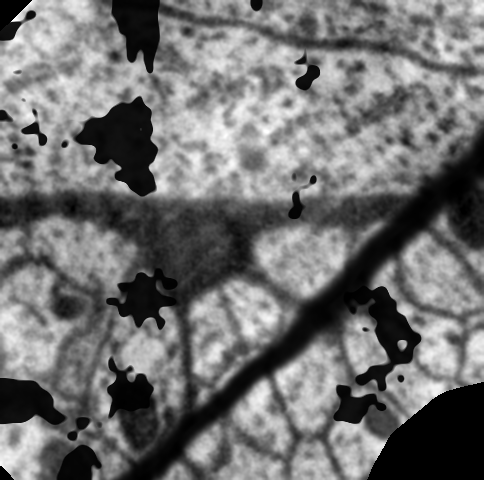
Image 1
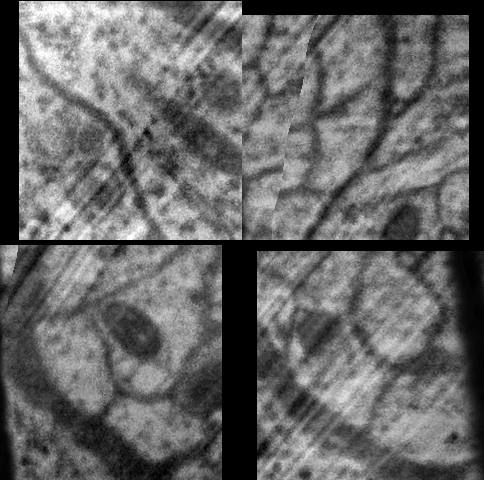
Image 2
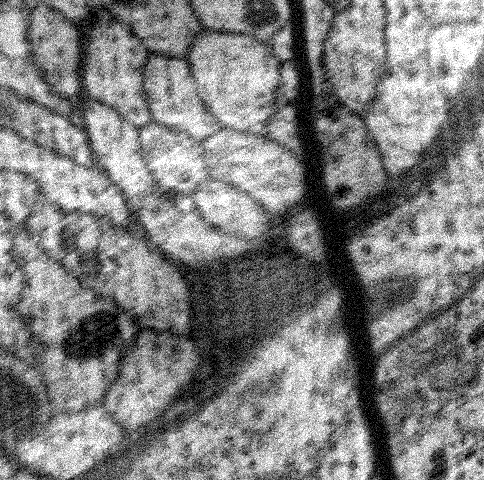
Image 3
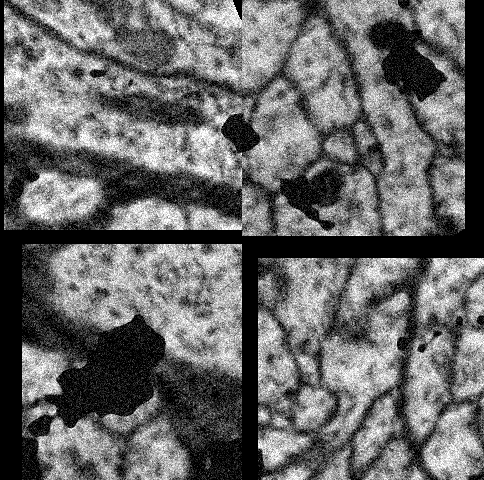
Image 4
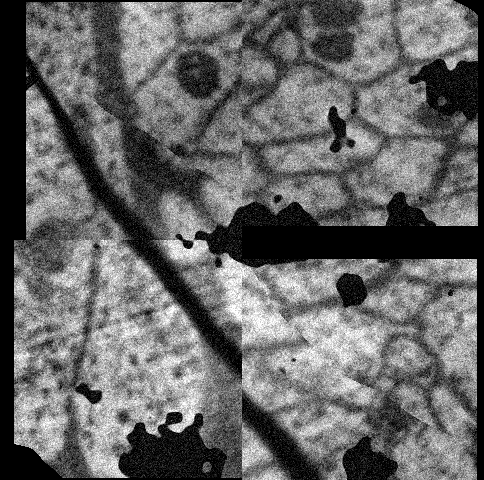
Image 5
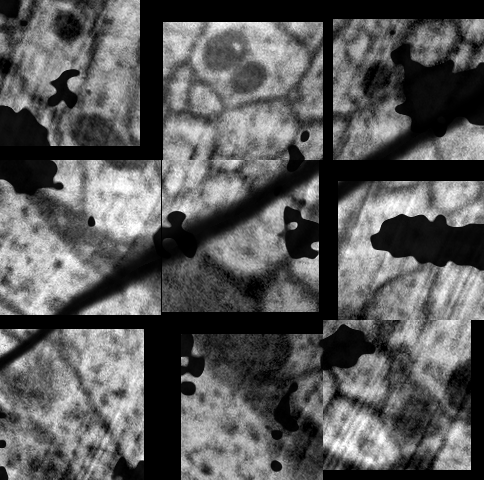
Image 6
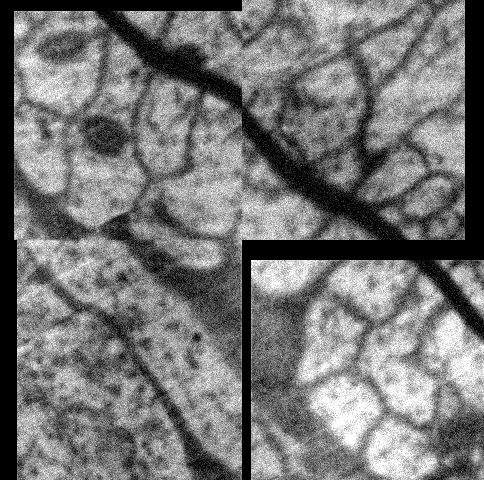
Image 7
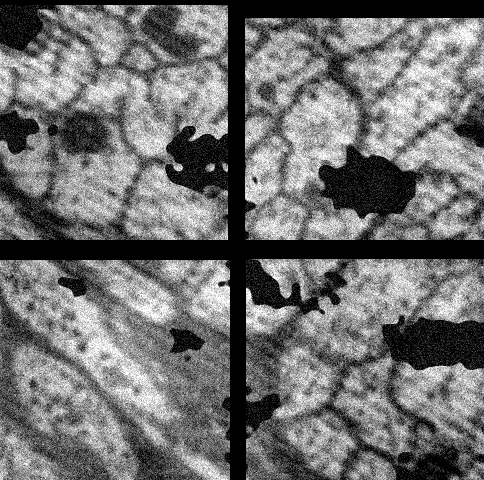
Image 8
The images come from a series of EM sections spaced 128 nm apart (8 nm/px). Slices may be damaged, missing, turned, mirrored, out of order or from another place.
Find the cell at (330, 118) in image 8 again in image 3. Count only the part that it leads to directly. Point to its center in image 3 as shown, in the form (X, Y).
(112, 62)

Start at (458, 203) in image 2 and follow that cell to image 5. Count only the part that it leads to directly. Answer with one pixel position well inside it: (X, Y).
(404, 354)

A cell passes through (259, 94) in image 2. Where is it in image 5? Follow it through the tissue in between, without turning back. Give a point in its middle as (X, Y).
(305, 101)

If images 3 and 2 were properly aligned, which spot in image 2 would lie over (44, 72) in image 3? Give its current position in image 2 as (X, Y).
(415, 74)

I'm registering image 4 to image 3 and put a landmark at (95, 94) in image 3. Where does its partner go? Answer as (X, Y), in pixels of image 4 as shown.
(426, 457)

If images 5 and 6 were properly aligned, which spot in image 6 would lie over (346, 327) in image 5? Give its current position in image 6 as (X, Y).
(400, 202)

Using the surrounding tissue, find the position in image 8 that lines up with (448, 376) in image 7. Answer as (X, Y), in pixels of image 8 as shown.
(429, 410)

